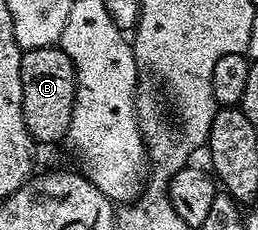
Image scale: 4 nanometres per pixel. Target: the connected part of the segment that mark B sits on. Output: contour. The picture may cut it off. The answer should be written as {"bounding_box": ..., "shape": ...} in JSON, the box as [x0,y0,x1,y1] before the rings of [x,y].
{"bounding_box":[21,45,77,143],"shape":[[[60,45],[26,50],[21,56],[21,79],[23,80],[23,124],[27,124],[27,132],[34,143],[57,142],[60,138],[62,141],[69,133],[77,87],[77,73],[75,64],[71,64],[71,56],[67,56],[67,52],[63,52]]]}

